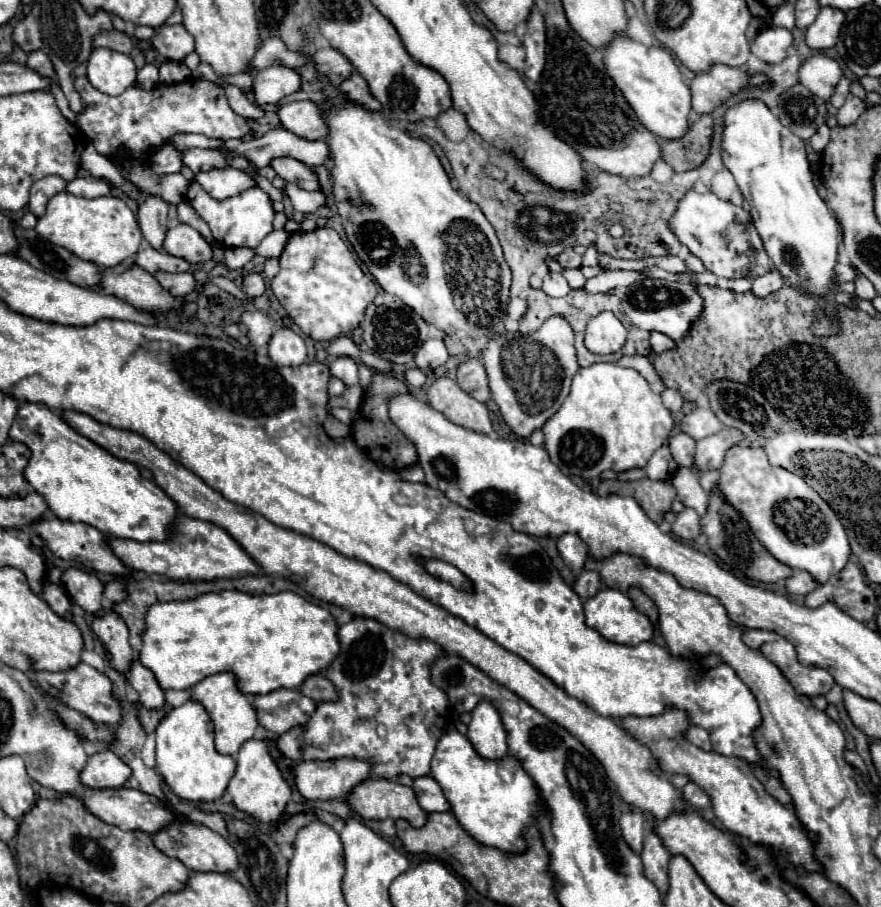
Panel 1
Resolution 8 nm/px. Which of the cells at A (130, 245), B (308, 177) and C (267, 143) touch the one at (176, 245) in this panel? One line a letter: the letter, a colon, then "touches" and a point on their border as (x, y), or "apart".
A: apart
B: apart
C: apart

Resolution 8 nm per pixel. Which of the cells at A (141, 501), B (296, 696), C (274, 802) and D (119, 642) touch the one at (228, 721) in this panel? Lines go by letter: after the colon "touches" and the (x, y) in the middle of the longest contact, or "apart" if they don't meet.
A: apart
B: touches (254, 709)
C: touches (241, 746)
D: apart

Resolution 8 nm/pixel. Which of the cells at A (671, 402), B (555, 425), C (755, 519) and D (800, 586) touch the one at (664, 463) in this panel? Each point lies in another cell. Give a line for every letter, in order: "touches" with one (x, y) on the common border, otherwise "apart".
A: apart
B: touches (653, 454)
C: apart
D: apart

